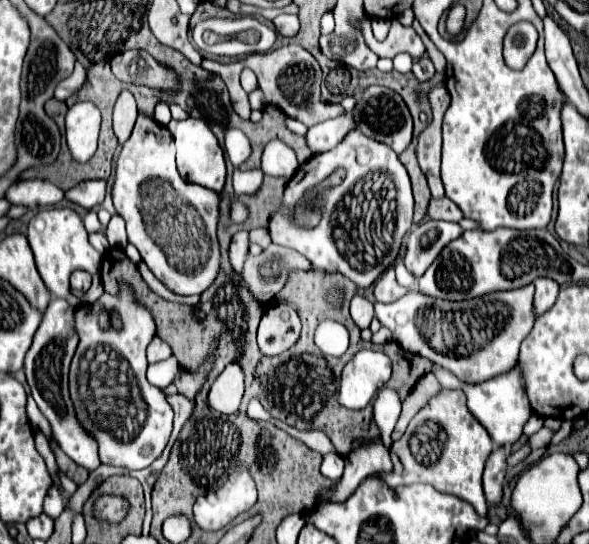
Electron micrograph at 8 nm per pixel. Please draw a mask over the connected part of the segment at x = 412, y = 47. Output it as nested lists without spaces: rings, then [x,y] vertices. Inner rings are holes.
[[[369,17],[359,19],[359,31],[363,33],[367,47],[373,53],[377,53],[379,57],[393,59],[397,53],[409,53],[413,59],[419,59],[419,57],[425,55],[425,45],[423,45],[421,37],[413,31],[413,27],[403,27],[397,19],[393,21],[393,25],[391,25],[389,35],[387,35],[385,41],[377,41],[373,37],[371,19]]]

